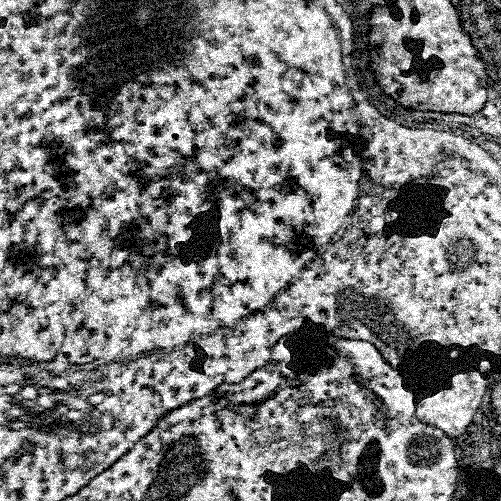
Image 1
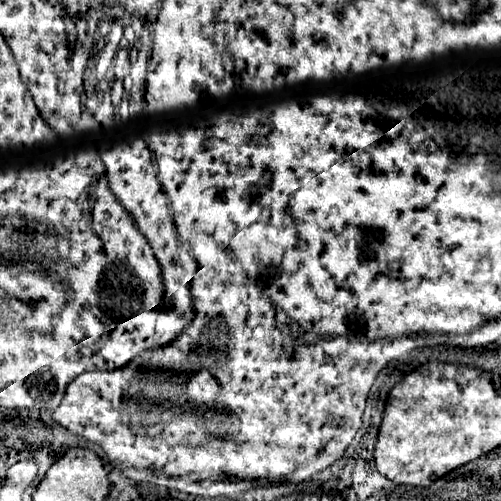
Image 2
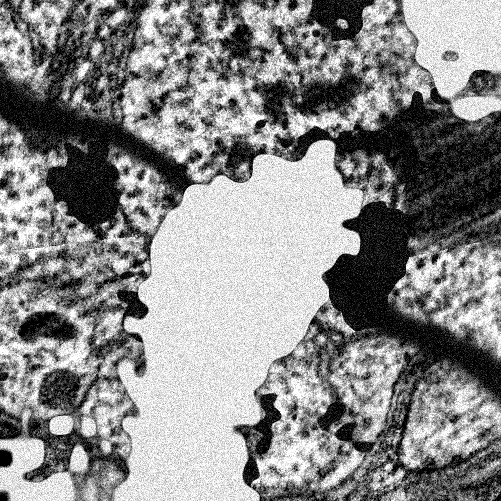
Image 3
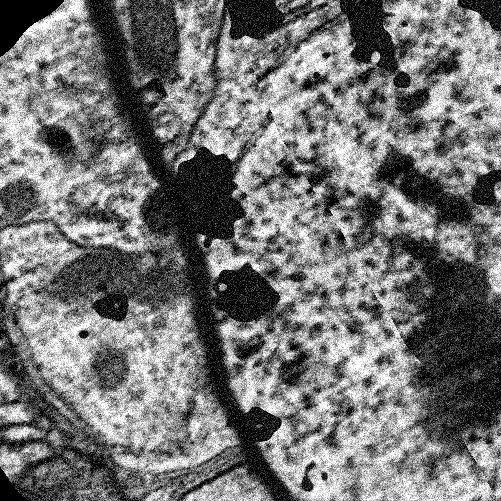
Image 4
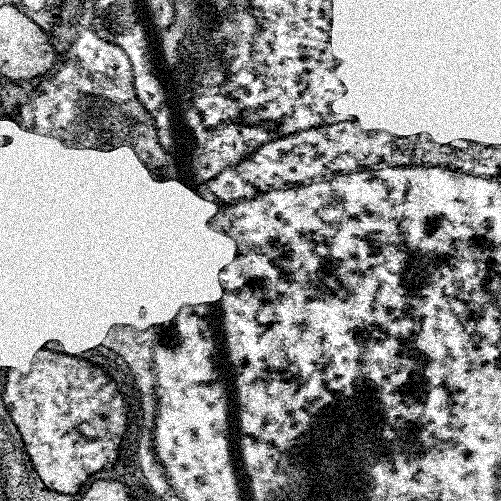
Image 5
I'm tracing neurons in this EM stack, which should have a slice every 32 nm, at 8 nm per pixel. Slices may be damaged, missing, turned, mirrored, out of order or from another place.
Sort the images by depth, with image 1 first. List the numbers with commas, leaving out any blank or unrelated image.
1, 3, 4, 2, 5

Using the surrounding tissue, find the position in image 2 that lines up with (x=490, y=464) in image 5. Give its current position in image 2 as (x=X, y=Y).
(x=441, y=30)

